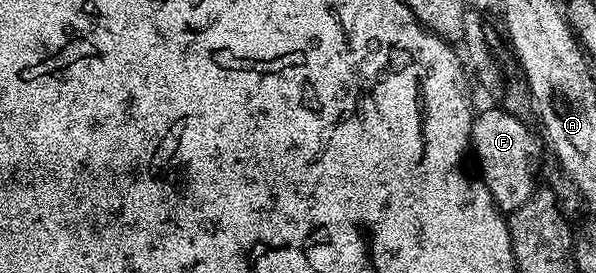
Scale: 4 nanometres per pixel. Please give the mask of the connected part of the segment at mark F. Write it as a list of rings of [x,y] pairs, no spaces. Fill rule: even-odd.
[[[506,108],[483,109],[474,114],[471,122],[470,152],[479,160],[478,176],[491,193],[495,205],[504,214],[510,215],[535,193],[541,177],[541,162],[545,156],[545,145],[519,119]]]

